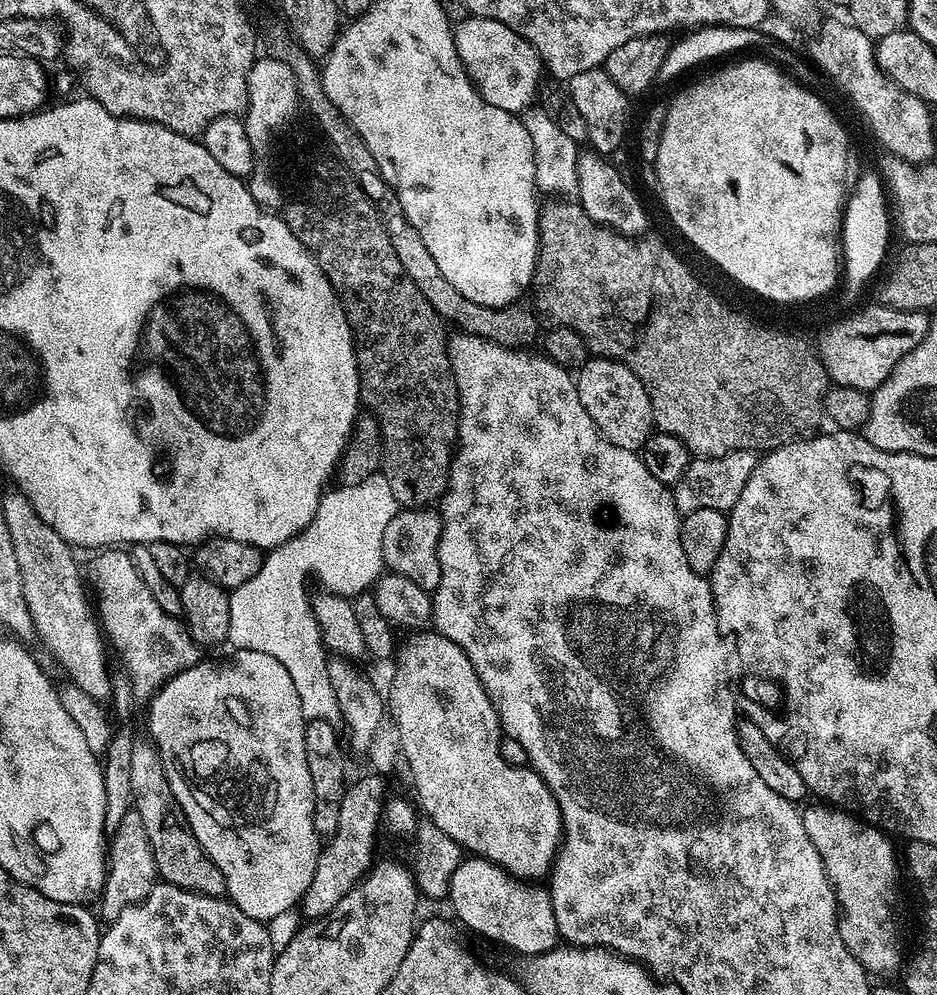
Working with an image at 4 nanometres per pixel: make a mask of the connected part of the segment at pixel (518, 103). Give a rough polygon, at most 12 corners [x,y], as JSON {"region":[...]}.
{"region":[[471,14],[454,31],[483,100],[523,113],[546,69],[526,38]]}

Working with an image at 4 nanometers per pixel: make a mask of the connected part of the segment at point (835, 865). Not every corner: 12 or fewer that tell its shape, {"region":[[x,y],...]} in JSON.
{"region":[[831,805],[806,834],[836,890],[842,942],[873,977],[901,971],[898,848]]}

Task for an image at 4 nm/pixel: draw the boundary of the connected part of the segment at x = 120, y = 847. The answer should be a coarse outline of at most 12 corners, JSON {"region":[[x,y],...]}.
{"region":[[136,809],[114,825],[99,915],[115,919],[158,882]]}

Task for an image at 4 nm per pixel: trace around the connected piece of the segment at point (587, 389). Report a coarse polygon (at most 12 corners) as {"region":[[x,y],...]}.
{"region":[[597,356],[575,373],[578,398],[614,446],[653,434],[634,370]]}

